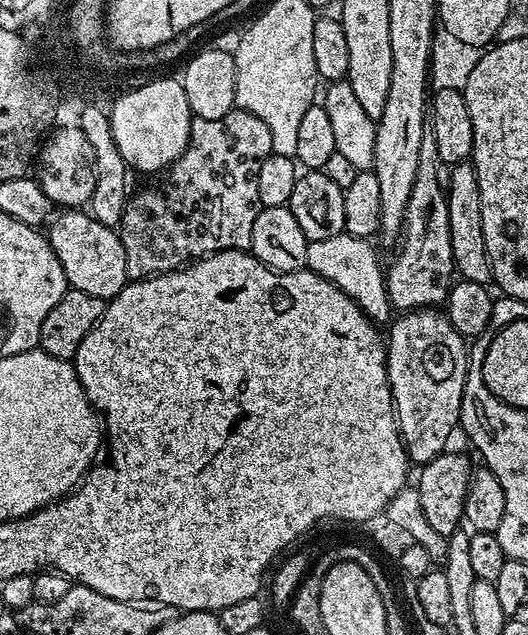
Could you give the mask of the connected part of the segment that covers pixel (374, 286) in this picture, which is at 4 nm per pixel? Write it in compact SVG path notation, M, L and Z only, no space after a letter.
M345 231L334 234L334 238L310 240L306 250L306 268L338 286L338 290L342 290L359 308L363 308L373 322L381 322L389 319L388 286L385 269L382 264L380 268L380 260L372 249L372 243L371 239L351 236Z

